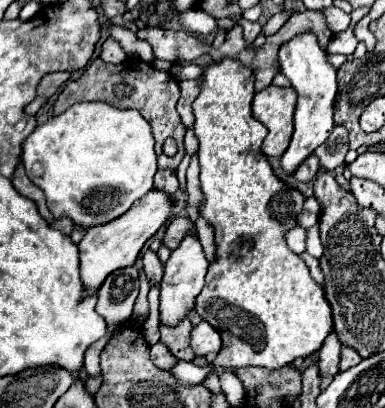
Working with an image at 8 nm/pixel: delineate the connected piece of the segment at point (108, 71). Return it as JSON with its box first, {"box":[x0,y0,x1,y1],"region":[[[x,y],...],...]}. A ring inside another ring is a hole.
{"box":[54,58,186,168],"region":[[[100,58],[92,60],[92,64],[84,70],[84,74],[78,80],[66,82],[64,90],[54,102],[54,116],[62,114],[76,102],[90,102],[90,100],[102,100],[116,108],[136,108],[152,126],[152,134],[156,138],[156,152],[158,152],[158,168],[174,168],[180,164],[184,154],[184,134],[186,128],[176,112],[176,102],[180,98],[178,80],[170,72],[162,72],[154,68],[148,62],[142,62],[138,58],[128,58],[122,64],[108,64]],[[166,138],[174,138],[178,144],[176,156],[166,156],[162,152],[162,144]]]}

